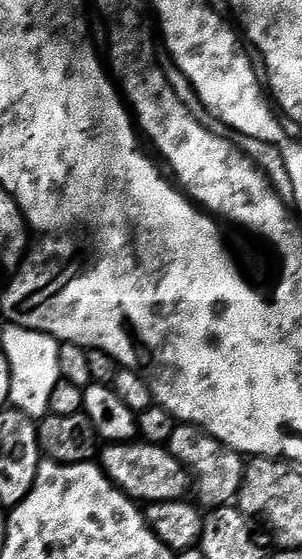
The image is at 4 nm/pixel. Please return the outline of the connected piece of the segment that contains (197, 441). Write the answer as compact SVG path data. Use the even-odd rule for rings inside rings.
M186 424L176 425L173 436L167 441L166 447L191 475L194 493L199 493L197 502L200 507L229 506L238 499L245 471L244 455L229 449L199 427Z

